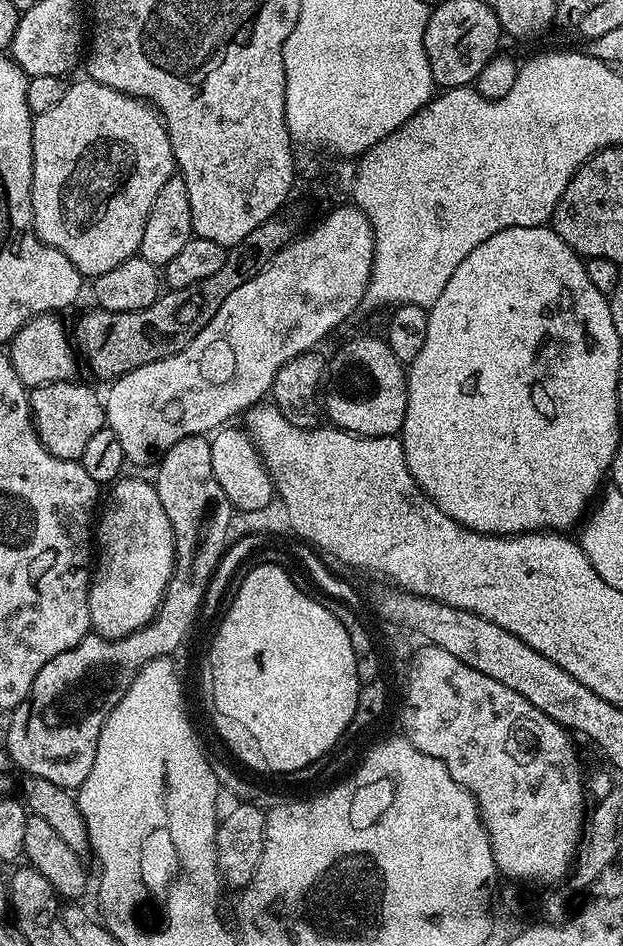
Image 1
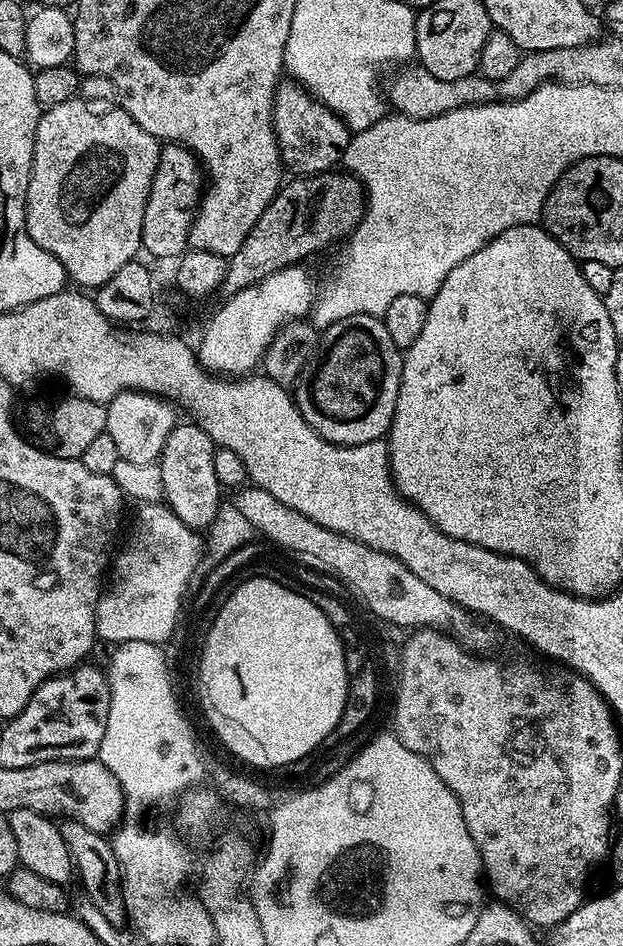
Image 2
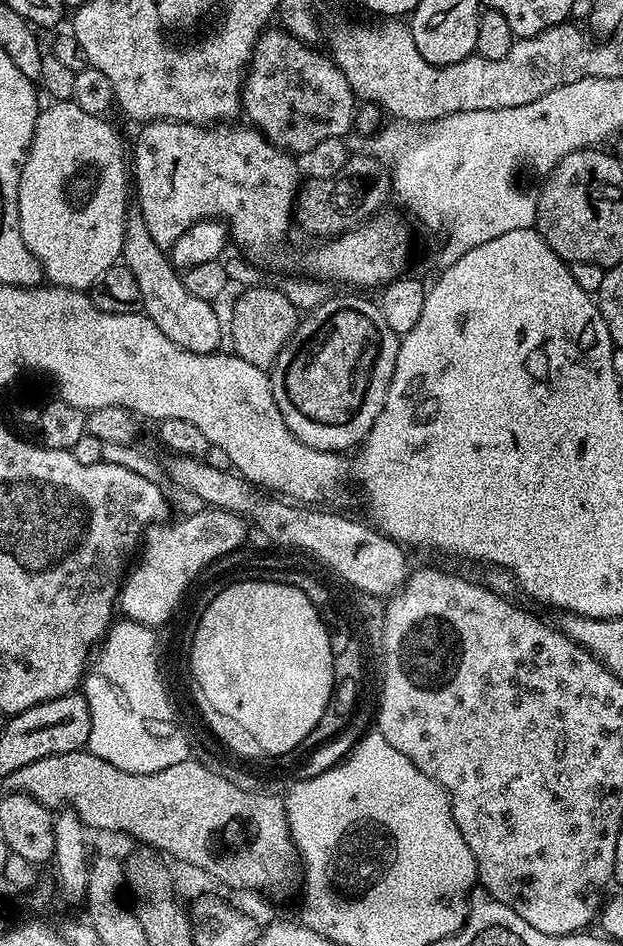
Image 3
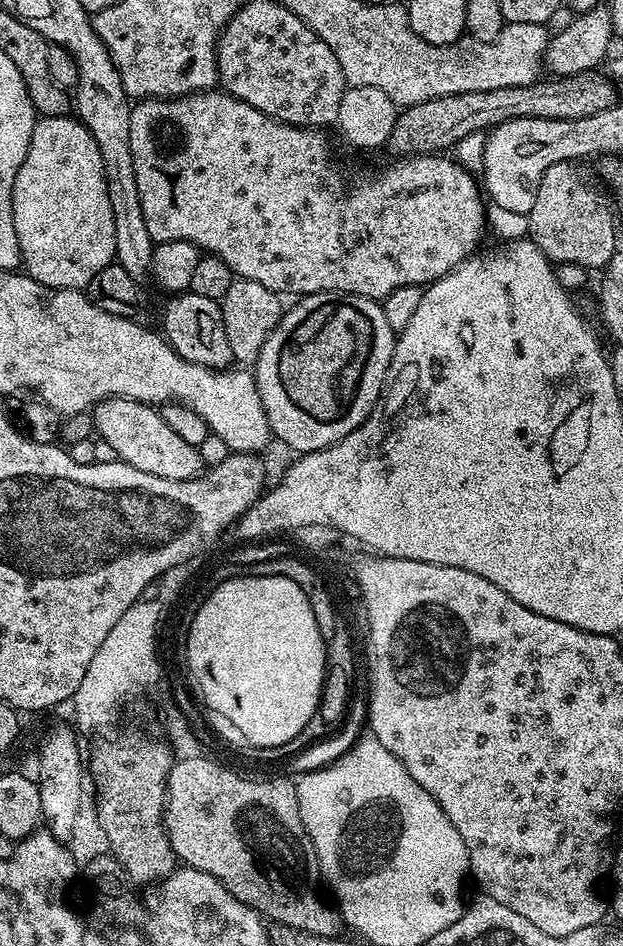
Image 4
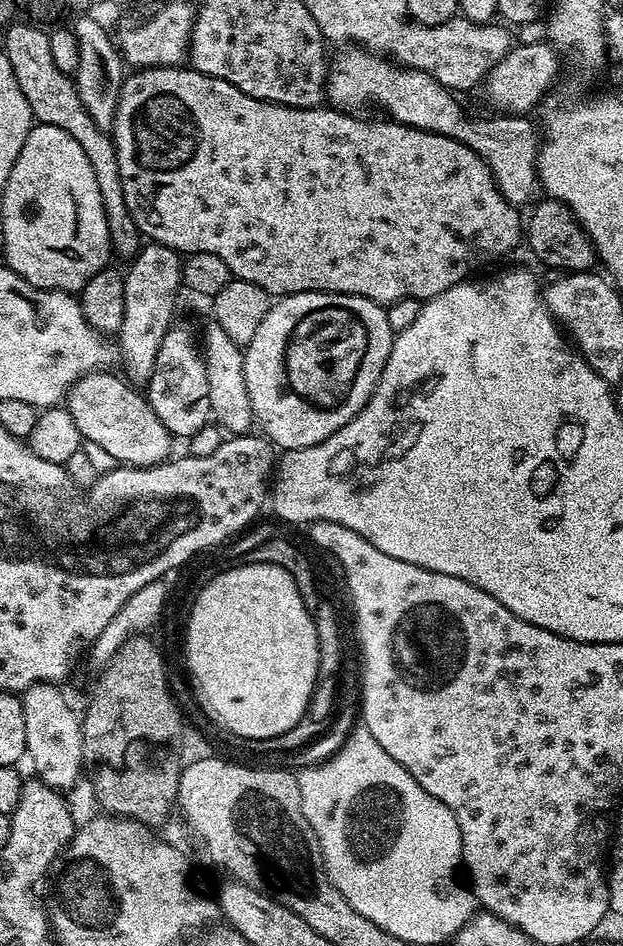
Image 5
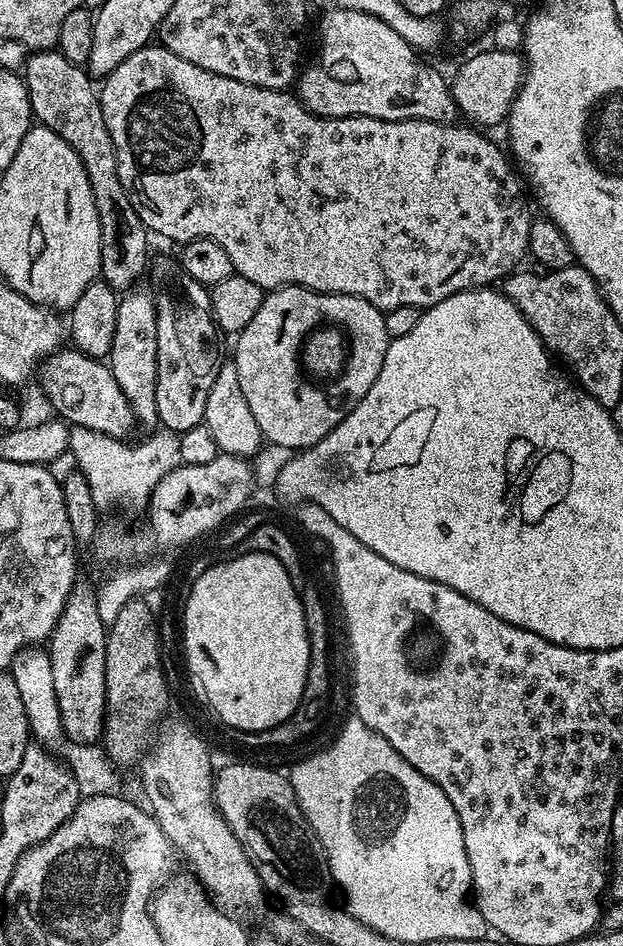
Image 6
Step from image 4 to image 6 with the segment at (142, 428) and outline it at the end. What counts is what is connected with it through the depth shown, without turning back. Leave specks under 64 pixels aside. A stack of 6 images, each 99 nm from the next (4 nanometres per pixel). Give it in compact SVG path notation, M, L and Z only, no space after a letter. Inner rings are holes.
M64 346L39 365L38 380L39 376L40 388L56 411L53 413L69 425L98 430L117 438L128 438L134 429L136 415L103 359L78 352L72 346Z

